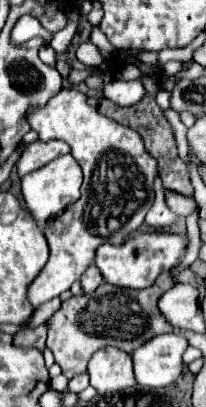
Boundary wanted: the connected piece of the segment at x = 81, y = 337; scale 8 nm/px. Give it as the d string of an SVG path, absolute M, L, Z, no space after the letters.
M159 275L155 287L143 291L131 291L101 283L93 295L79 295L63 301L61 309L45 321L47 325L47 347L51 349L55 363L61 367L61 373L67 379L87 373L87 363L91 355L105 347L117 347L125 353L133 353L137 347L161 333L171 333L173 327L167 323L163 313L157 307L159 297L173 287L171 275Z

